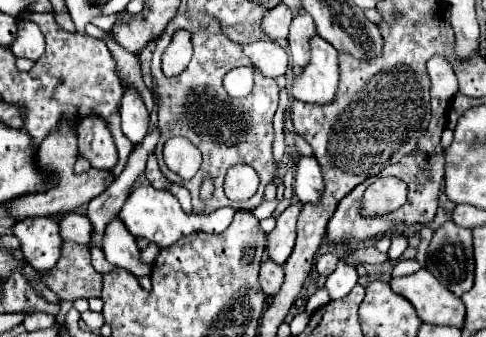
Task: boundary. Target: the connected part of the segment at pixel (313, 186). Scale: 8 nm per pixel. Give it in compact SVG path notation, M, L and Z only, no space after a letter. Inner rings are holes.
M297 155L297 175L295 175L293 187L301 203L317 201L323 189L323 177L321 177L321 169L315 157Z

